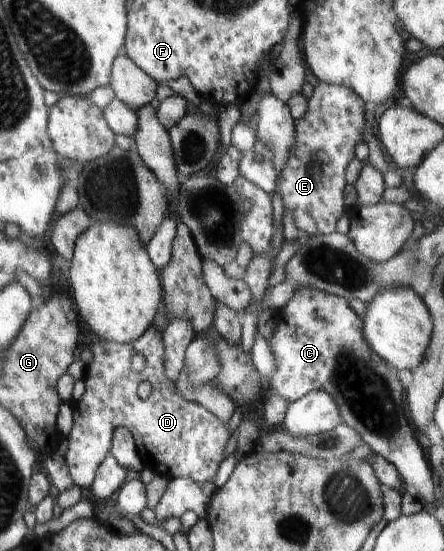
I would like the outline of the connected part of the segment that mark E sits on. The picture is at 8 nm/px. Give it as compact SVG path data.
M320 82L314 87L313 94L307 101L306 115L296 122L297 146L294 155L288 160L282 172L283 205L292 210L295 225L303 237L328 235L336 232L336 223L344 211L344 172L348 162L355 156L355 147L363 141L365 126L364 101L349 87Z

